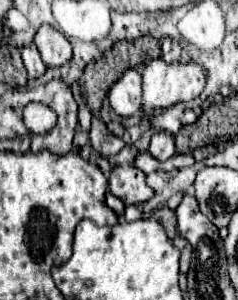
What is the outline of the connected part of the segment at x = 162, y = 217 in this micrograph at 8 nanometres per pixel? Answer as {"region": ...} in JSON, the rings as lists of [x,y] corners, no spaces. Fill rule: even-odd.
{"region":[[[160,208],[160,210],[156,210],[154,214],[152,214],[162,226],[164,226],[164,230],[166,230],[166,236],[170,238],[170,240],[174,240],[174,236],[178,234],[176,232],[176,214],[174,214],[174,210],[170,210],[170,208]]]}

